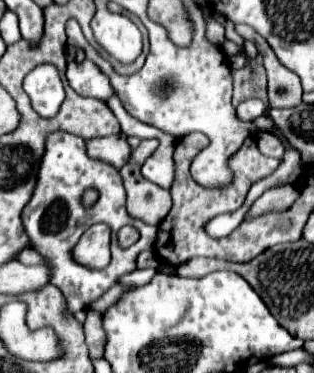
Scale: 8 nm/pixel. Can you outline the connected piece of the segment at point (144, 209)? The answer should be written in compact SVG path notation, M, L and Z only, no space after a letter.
M143 139L121 169L123 187L127 191L127 211L131 217L149 225L159 225L171 209L171 193L141 177L141 166L157 145L157 139Z

